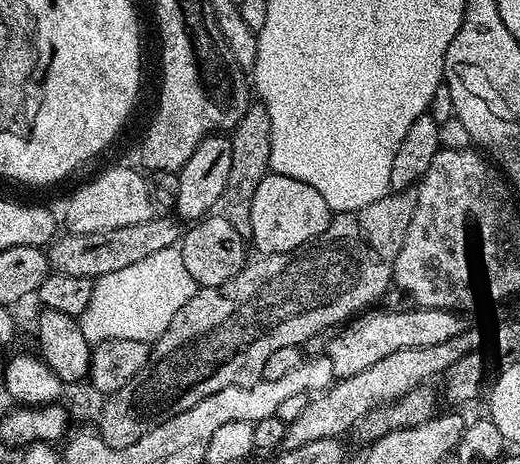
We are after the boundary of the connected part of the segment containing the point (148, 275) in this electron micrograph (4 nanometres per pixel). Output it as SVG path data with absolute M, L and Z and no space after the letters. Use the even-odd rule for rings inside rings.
M174 246L167 250L159 250L159 254L151 254L151 258L143 258L143 262L135 262L124 270L115 270L106 276L98 276L91 294L91 302L87 302L87 310L79 317L81 329L90 345L115 338L131 338L146 342L156 341L157 337L171 326L171 318L179 314L179 310L196 294L198 285L187 274L187 266L183 266L183 254L180 247Z

